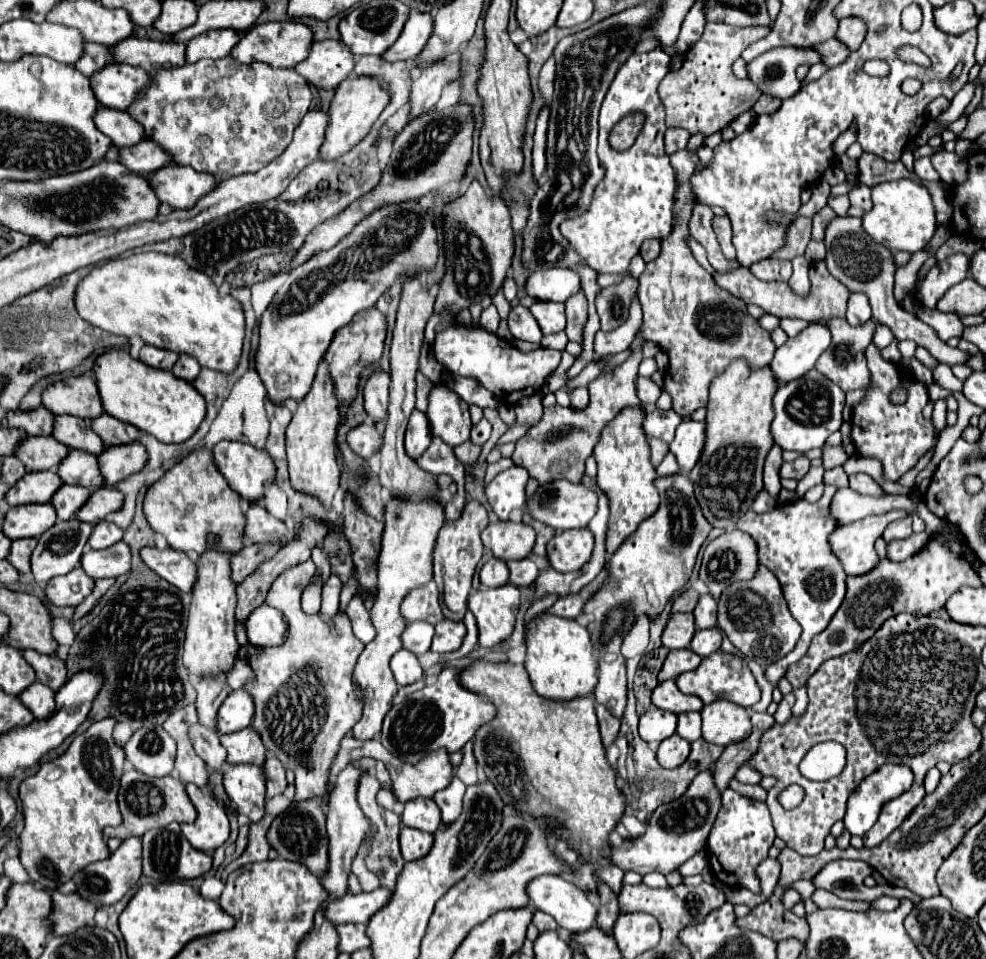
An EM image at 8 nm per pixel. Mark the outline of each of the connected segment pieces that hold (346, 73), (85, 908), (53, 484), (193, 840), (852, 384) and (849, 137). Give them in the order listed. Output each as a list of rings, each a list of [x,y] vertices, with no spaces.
[[[316,41],[310,47],[306,61],[296,65],[296,73],[302,75],[316,89],[336,89],[344,79],[352,75],[352,53],[342,41]]]
[[[54,891],[52,913],[48,915],[52,935],[70,935],[80,927],[92,927],[94,913],[96,913],[94,903],[86,901],[78,893],[64,895],[60,891]]]
[[[34,471],[26,473],[22,481],[8,489],[4,501],[6,505],[26,505],[26,503],[48,503],[54,491],[62,485],[56,471]]]
[[[186,783],[186,793],[194,803],[198,817],[194,823],[182,823],[180,829],[194,849],[214,853],[230,835],[226,809],[218,805],[212,797],[206,797],[192,783]]]
[[[824,319],[824,321],[826,321],[826,325],[830,325],[832,345],[820,355],[820,359],[816,361],[816,369],[822,375],[830,377],[834,383],[838,383],[838,387],[842,391],[854,391],[854,389],[868,391],[872,387],[872,375],[866,367],[864,349],[872,341],[874,321],[868,321],[866,325],[858,325],[858,327],[852,327],[846,319]]]
[[[856,127],[848,129],[846,133],[842,133],[842,135],[838,137],[838,141],[834,143],[834,151],[836,151],[836,155],[842,155],[842,153],[844,153],[856,139],[858,139],[858,129],[856,129]]]

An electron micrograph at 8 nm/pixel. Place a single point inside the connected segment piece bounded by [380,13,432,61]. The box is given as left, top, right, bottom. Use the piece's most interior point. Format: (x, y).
(417, 30)

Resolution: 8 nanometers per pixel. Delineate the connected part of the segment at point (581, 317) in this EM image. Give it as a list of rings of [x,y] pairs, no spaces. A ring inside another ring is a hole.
[[[584,289],[574,293],[564,305],[566,305],[566,319],[568,319],[568,325],[566,325],[564,331],[566,331],[570,341],[580,343],[580,333],[582,333],[582,327],[584,327],[584,323],[588,319]]]

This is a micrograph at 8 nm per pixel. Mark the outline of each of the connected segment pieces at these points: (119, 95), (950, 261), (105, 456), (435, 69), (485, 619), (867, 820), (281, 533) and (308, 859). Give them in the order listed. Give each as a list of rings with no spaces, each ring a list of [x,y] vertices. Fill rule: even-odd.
[[[110,63],[90,77],[90,85],[98,103],[122,111],[128,109],[134,95],[144,89],[148,81],[150,75],[144,69],[122,63]]]
[[[950,255],[948,259],[940,261],[940,265],[934,265],[924,279],[916,285],[916,301],[924,307],[936,307],[936,301],[956,283],[968,277],[970,259],[966,255]]]
[[[138,441],[126,443],[126,445],[110,445],[104,447],[104,451],[98,455],[100,473],[104,477],[106,485],[114,485],[120,479],[128,477],[130,473],[136,473],[144,467],[148,455],[144,445]]]
[[[450,61],[450,63],[434,63],[430,67],[424,67],[420,77],[414,79],[412,91],[410,91],[410,121],[428,113],[434,109],[434,105],[440,99],[442,89],[460,77],[460,63]]]
[[[506,583],[496,589],[474,591],[468,599],[468,609],[478,623],[480,647],[492,649],[510,639],[514,631],[514,621],[520,609],[520,589]]]
[[[886,763],[882,765],[878,771],[870,773],[850,795],[848,799],[848,809],[844,815],[844,827],[852,833],[852,835],[864,835],[878,819],[880,809],[890,801],[900,797],[904,791],[908,791],[913,783],[913,773],[906,765]]]
[[[250,503],[246,511],[244,541],[246,543],[266,543],[266,541],[290,541],[296,535],[292,525],[286,527],[284,521],[272,517],[260,503]]]
[[[334,783],[326,785],[326,797],[314,797],[308,801],[294,801],[286,811],[282,811],[268,829],[268,843],[276,849],[280,859],[302,863],[316,877],[326,877],[328,867],[328,833],[326,833],[326,805],[334,791]]]

